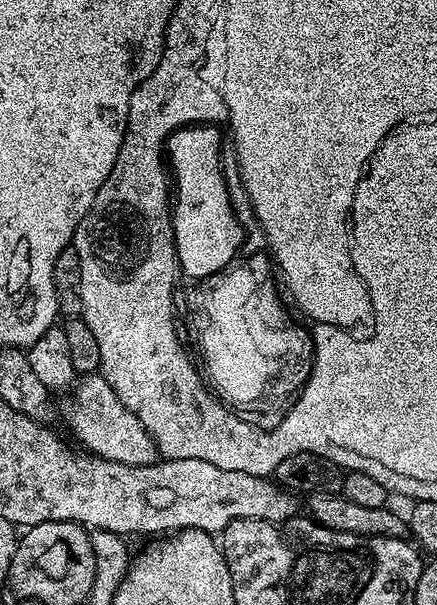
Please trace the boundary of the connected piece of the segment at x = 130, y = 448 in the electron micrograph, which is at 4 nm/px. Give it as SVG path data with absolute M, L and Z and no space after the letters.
M101 374L83 375L73 385L70 394L70 401L66 404L66 424L74 431L75 438L82 443L79 445L85 451L105 460L132 466L152 464L159 459L158 447L154 445L148 430L144 430L140 418L132 414L132 410L128 410L120 398L116 398L116 390L108 386Z

